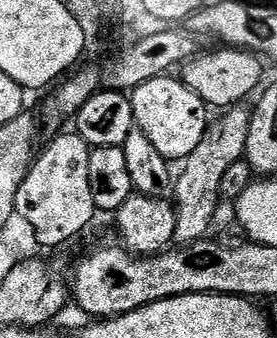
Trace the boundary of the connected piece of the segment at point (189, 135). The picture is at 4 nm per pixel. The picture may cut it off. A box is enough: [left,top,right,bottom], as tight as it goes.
[129,76,208,162]

